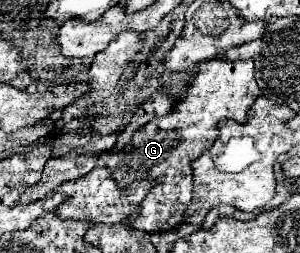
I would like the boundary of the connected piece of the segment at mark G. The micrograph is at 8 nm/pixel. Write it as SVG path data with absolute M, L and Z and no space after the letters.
M202 61L198 63L198 75L192 81L186 101L182 101L182 105L178 105L172 115L146 123L120 151L100 155L100 163L114 171L122 185L130 185L130 181L136 179L158 181L158 185L150 189L148 197L144 197L140 215L132 221L134 229L162 233L184 223L184 211L192 199L192 187L182 187L182 180L193 182L192 161L202 155L202 149L208 149L216 141L220 135L220 121L246 121L246 113L258 95L260 87L254 79L254 61Z

